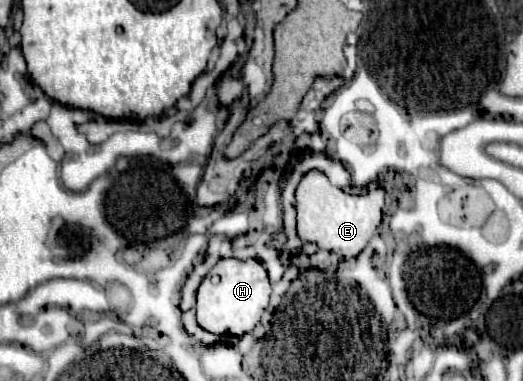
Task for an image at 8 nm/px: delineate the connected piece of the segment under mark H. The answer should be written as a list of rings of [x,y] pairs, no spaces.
[[[220,259],[198,287],[198,303],[196,303],[198,325],[214,335],[242,337],[260,323],[268,307],[268,299],[270,299],[270,281],[260,261]]]

